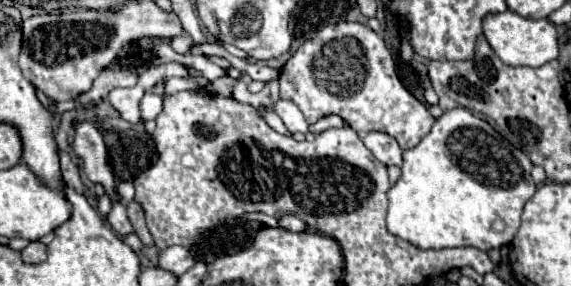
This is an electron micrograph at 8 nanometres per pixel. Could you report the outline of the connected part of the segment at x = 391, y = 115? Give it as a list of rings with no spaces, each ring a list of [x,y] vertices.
[[[342,21],[336,25],[326,25],[314,39],[304,41],[284,65],[284,71],[280,75],[280,99],[294,101],[310,125],[334,113],[340,115],[360,137],[366,137],[366,133],[370,131],[384,131],[392,135],[402,149],[416,147],[434,125],[434,117],[430,115],[426,105],[422,105],[398,79],[396,63],[382,37],[360,23]]]

